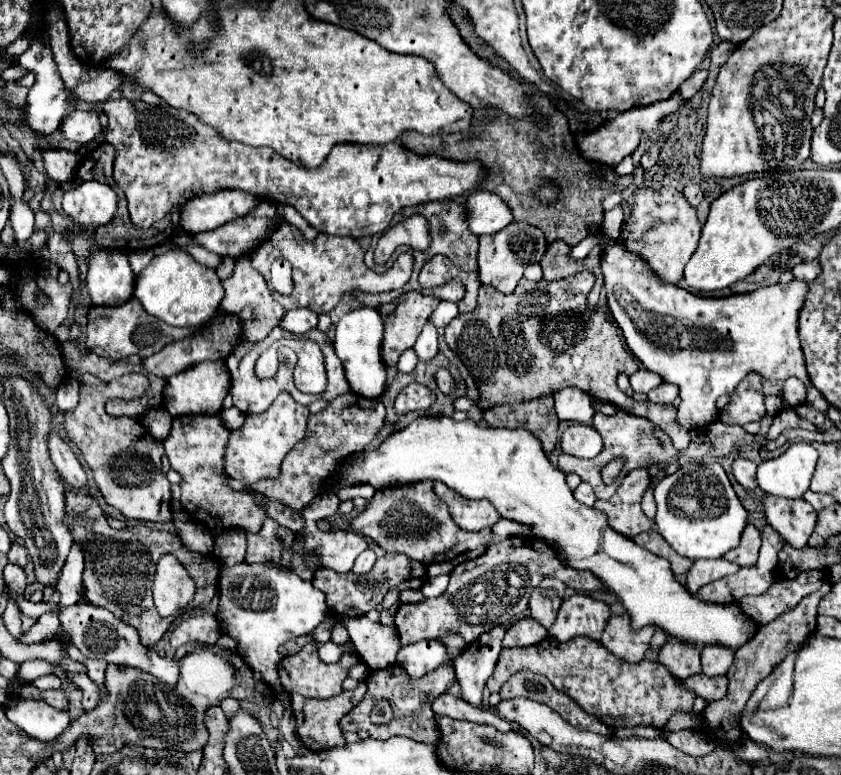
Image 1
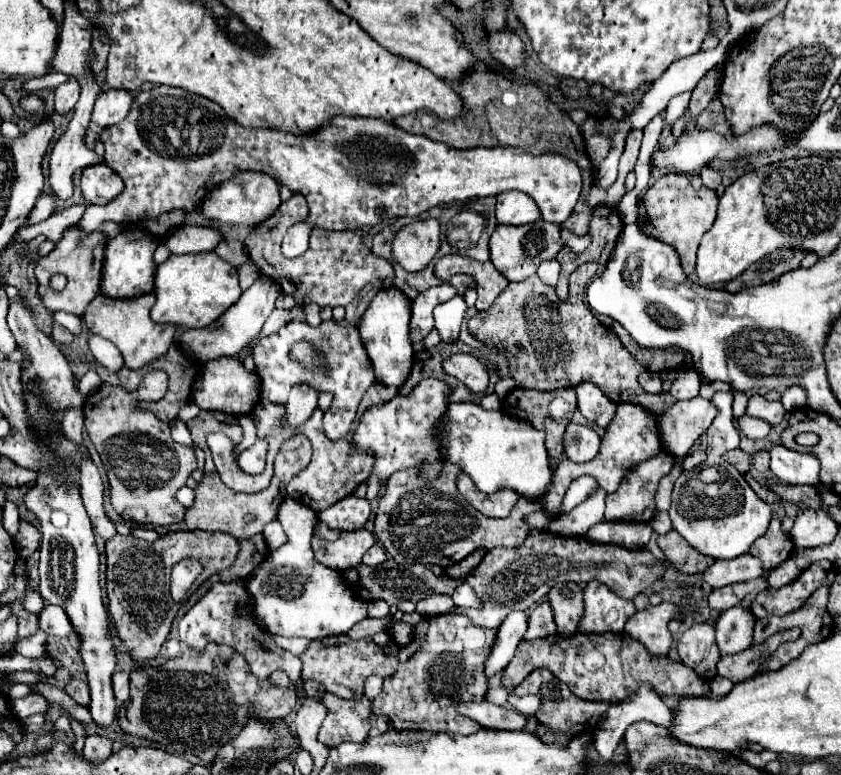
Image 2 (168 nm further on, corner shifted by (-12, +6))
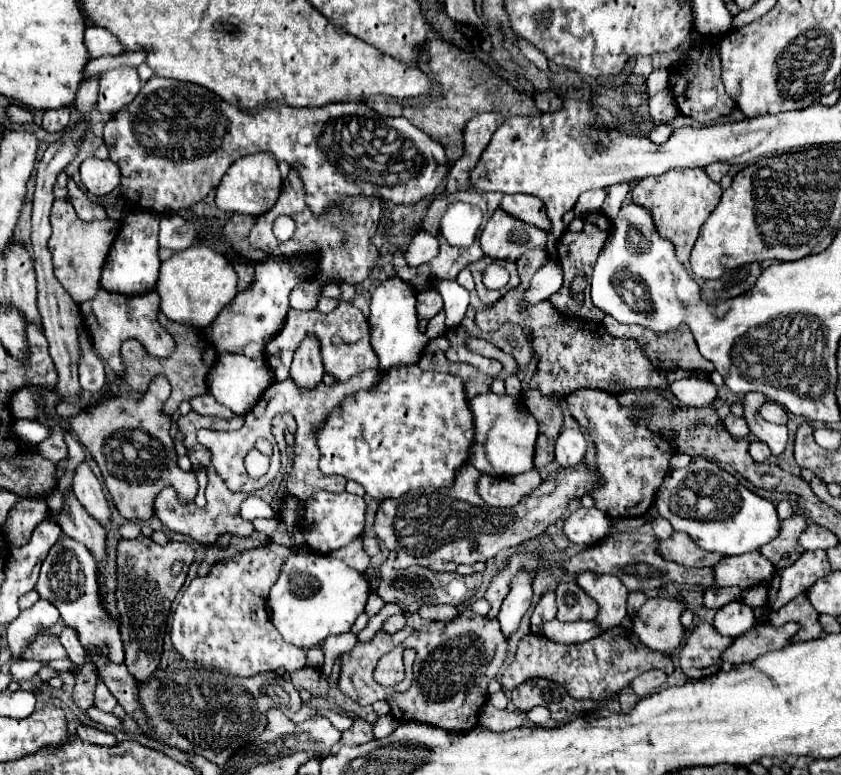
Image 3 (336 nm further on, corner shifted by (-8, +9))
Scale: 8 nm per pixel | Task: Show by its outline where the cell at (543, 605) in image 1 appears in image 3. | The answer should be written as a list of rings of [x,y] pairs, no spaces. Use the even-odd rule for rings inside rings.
[[[562,581],[554,589],[558,603],[558,621],[594,621],[596,603],[574,581]]]

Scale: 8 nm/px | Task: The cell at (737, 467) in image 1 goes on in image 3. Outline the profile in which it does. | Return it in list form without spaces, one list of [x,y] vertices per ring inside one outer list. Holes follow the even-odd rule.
[[[760,441],[750,443],[750,455],[752,455],[754,461],[768,461],[768,459],[770,459],[768,445],[764,445],[764,443],[760,443]]]

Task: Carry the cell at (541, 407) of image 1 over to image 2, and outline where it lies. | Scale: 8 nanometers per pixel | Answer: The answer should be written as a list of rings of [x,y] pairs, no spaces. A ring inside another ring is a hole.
[[[516,388],[506,396],[506,410],[508,414],[528,420],[536,430],[546,432],[546,450],[550,458],[560,458],[564,452],[562,436],[566,426],[570,424],[570,418],[576,410],[576,392],[574,388],[568,390],[554,390],[554,392],[538,392],[538,390],[522,390]]]

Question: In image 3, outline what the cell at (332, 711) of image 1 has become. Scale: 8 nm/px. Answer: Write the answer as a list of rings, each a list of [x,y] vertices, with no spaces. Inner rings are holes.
[[[354,715],[352,717],[352,727],[348,731],[342,733],[342,739],[332,747],[332,753],[338,751],[340,745],[360,745],[360,743],[368,743],[374,739],[374,733],[372,733],[372,725],[368,721],[364,721],[362,717]]]

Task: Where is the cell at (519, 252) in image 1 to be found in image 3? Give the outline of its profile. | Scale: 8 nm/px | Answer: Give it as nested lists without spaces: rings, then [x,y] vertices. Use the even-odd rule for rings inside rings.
[[[496,209],[492,219],[480,233],[480,247],[484,255],[488,255],[494,261],[516,263],[520,255],[524,255],[528,249],[546,249],[546,243],[546,231],[524,221],[518,221],[506,215],[502,209]]]

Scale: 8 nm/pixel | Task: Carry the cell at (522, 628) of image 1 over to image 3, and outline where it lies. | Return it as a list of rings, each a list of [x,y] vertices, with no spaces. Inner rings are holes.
[[[546,591],[542,595],[542,599],[538,601],[538,605],[534,607],[534,613],[532,613],[532,619],[530,619],[530,631],[534,635],[540,633],[540,627],[546,623],[546,621],[552,621],[556,617],[556,601],[554,601],[554,591]]]

